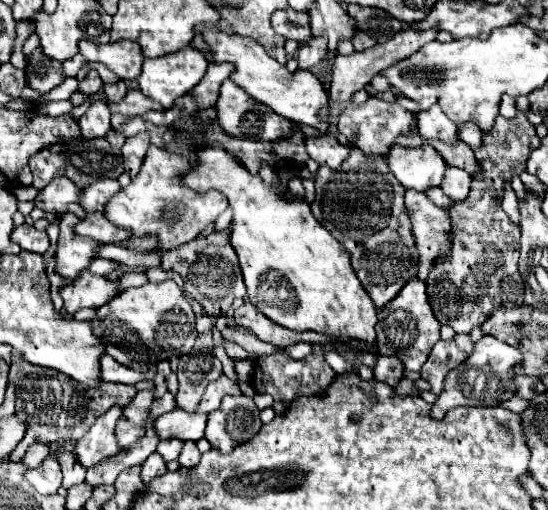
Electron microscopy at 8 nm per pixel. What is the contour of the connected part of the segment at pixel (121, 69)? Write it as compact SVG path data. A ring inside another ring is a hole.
M81 41L79 53L85 55L89 61L99 61L107 65L113 73L117 73L123 81L133 81L141 73L143 53L135 41L117 41L117 43L93 43Z

